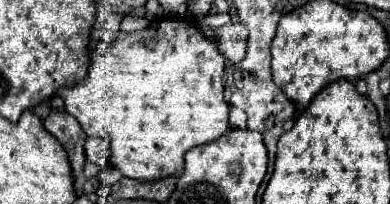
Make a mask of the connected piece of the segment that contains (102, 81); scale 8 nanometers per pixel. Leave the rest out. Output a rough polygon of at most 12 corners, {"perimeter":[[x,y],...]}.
{"perimeter":[[193,23],[119,31],[57,89],[131,179],[229,129]]}

